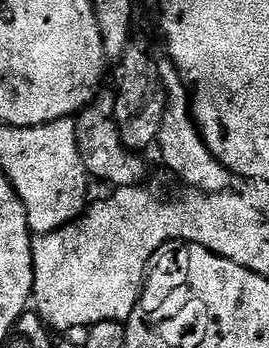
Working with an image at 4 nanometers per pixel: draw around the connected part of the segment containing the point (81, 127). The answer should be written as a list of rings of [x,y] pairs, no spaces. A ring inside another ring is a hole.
[[[99,91],[93,102],[86,105],[76,117],[76,146],[80,150],[80,158],[86,167],[87,177],[103,180],[106,184],[114,184],[115,189],[132,188],[143,183],[146,176],[146,164],[137,151],[124,146],[120,138],[120,126],[116,122],[115,93]]]

